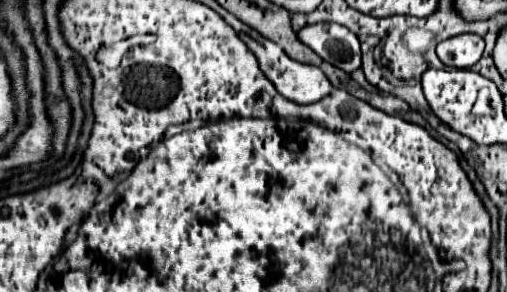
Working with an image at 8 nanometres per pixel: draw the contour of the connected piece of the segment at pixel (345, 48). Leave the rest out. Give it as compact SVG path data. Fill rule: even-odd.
M334 22L304 26L298 32L302 44L314 50L328 64L352 74L360 68L360 42L356 34Z

